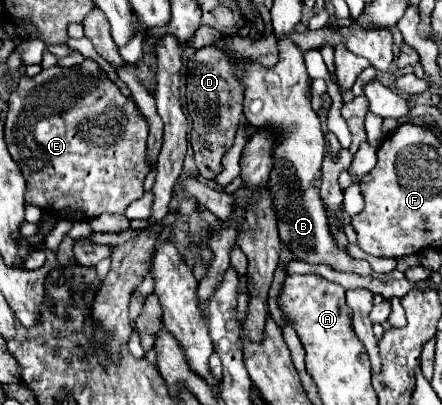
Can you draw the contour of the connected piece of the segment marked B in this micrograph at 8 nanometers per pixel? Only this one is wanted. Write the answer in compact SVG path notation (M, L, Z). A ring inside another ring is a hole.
M282 38L278 44L280 60L276 66L266 68L254 61L243 61L236 68L236 78L244 86L244 116L254 128L272 128L282 134L278 148L274 152L274 168L270 172L268 188L274 194L274 210L278 216L280 240L286 250L290 250L298 260L308 264L326 264L334 270L356 272L370 276L372 268L366 260L354 260L346 252L338 250L332 240L326 208L320 200L320 168L326 154L324 132L320 120L310 108L308 90L308 72L304 66L304 54L288 40ZM262 100L262 110L258 114L250 112L250 102ZM316 182L316 184L314 184Z

